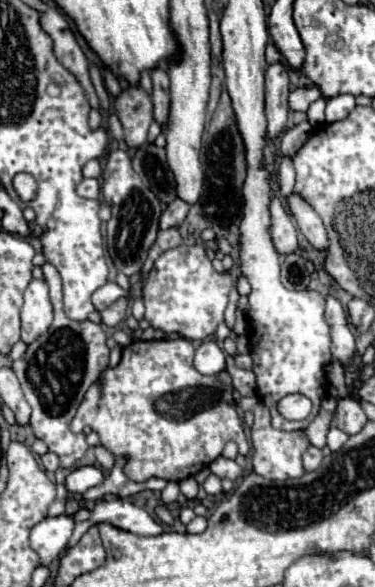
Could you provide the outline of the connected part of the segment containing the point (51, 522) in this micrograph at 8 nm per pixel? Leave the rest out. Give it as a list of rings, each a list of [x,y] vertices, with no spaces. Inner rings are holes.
[[[57,515],[45,517],[31,529],[31,547],[41,557],[41,565],[51,565],[53,559],[67,547],[71,533],[75,527],[73,515]]]

